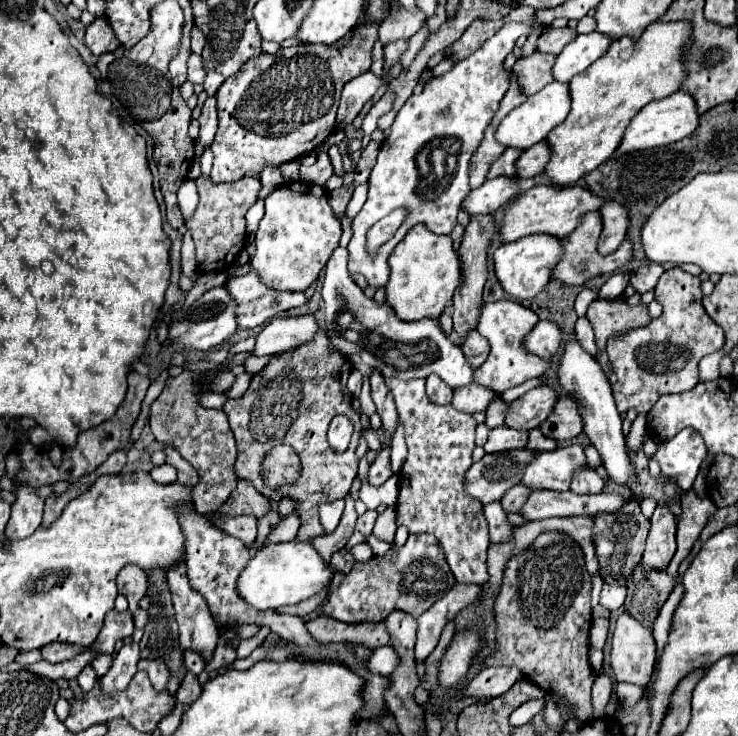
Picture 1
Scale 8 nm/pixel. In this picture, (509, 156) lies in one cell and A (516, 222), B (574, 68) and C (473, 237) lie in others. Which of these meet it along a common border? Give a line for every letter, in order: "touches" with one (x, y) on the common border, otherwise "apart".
A: apart
B: apart
C: apart

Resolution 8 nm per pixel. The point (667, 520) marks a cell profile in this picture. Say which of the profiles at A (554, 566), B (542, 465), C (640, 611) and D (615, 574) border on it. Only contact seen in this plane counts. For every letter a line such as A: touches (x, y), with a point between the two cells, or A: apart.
A: apart
B: apart
C: touches (652, 568)
D: touches (646, 539)

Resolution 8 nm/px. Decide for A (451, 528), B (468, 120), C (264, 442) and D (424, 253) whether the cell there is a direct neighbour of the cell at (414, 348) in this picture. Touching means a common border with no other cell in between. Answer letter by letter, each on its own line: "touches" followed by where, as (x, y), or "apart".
A: touches (405, 379)
B: touches (347, 262)
C: touches (331, 345)
D: touches (407, 320)

